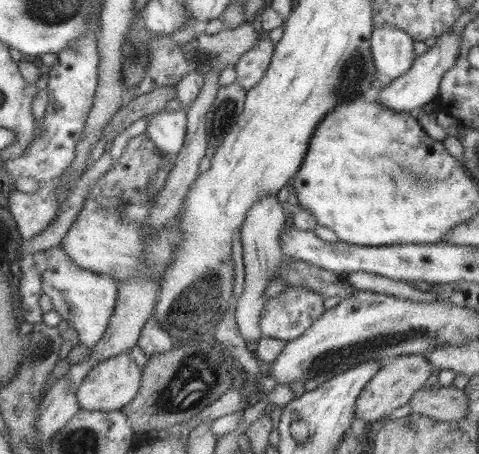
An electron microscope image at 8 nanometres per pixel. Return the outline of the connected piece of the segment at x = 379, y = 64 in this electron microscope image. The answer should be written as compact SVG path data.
M380 25L374 27L371 32L370 51L372 54L372 63L376 72L386 74L391 80L403 75L408 70L408 67L414 61L415 56L413 50L413 39L401 31L399 28L392 25Z

